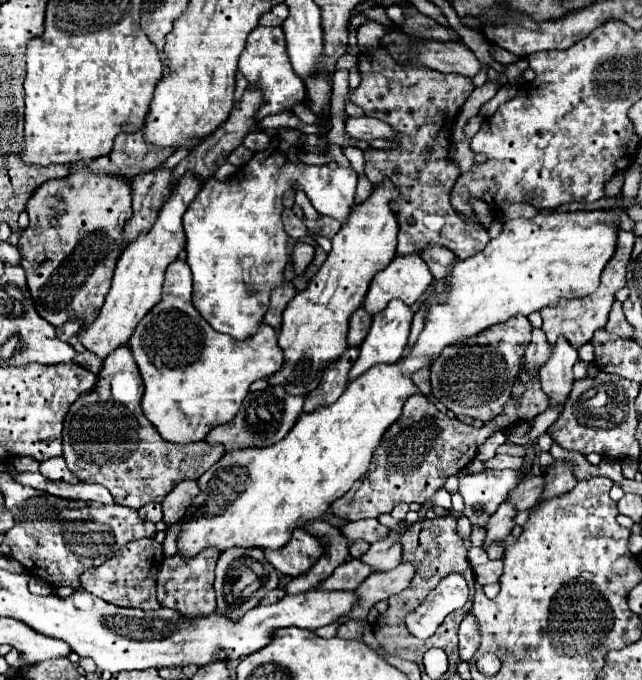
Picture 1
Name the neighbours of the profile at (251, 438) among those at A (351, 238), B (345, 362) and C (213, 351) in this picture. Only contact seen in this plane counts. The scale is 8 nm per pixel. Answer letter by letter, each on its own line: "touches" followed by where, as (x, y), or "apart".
A: touches (285, 390)
B: touches (303, 403)
C: touches (230, 420)

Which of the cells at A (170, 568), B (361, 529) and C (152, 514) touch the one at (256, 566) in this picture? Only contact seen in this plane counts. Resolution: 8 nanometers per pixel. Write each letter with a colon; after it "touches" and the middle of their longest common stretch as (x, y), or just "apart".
A: touches (214, 581)
B: apart
C: apart

